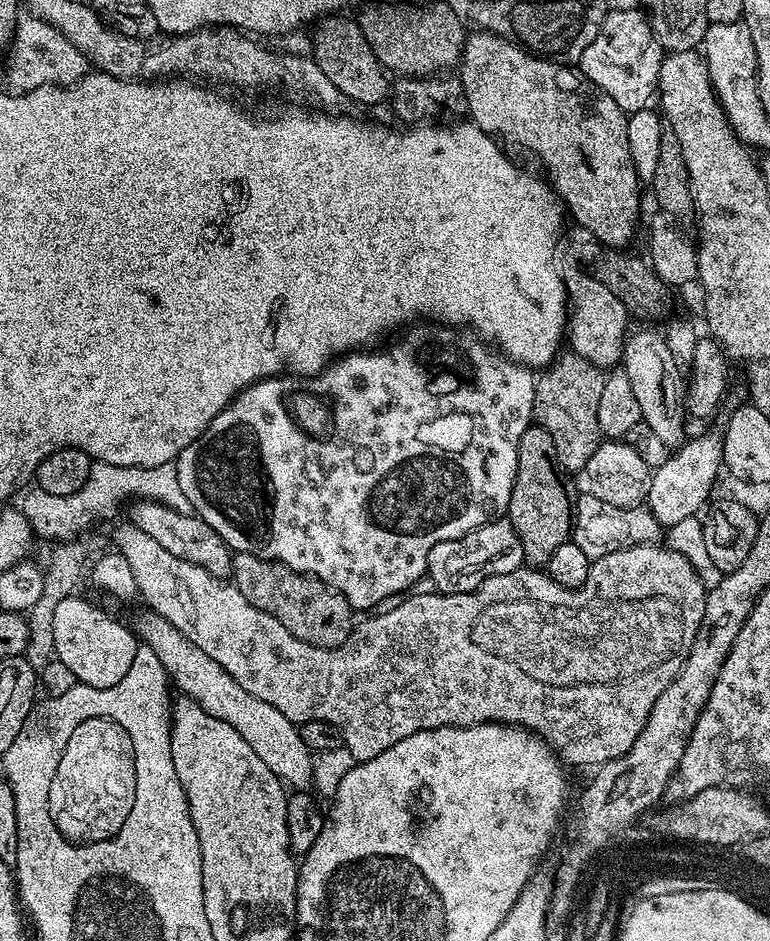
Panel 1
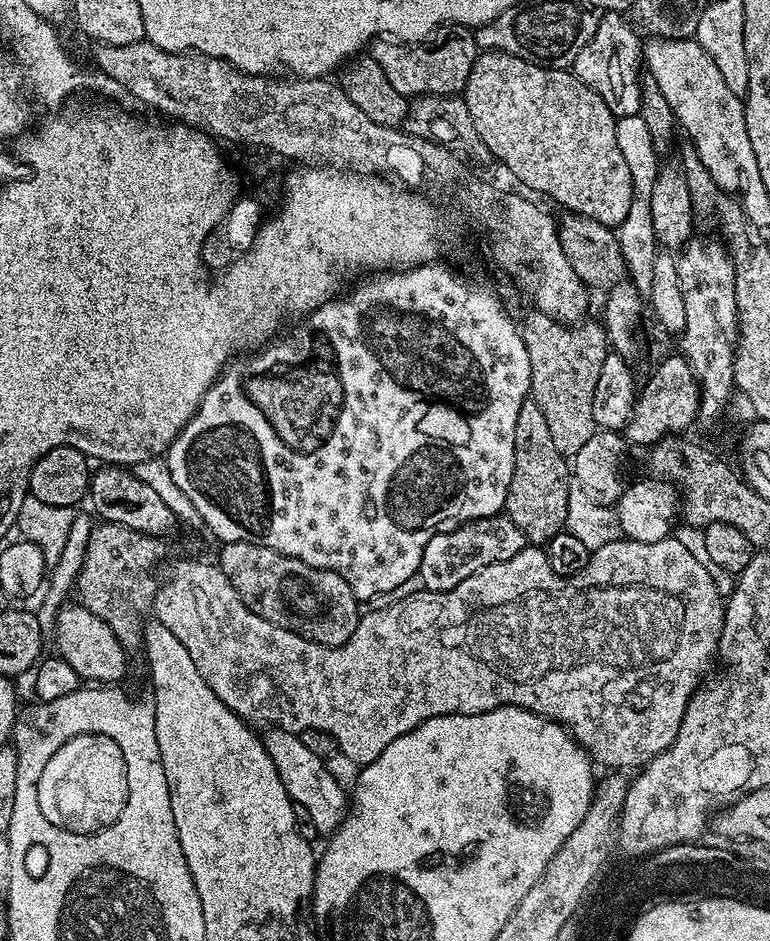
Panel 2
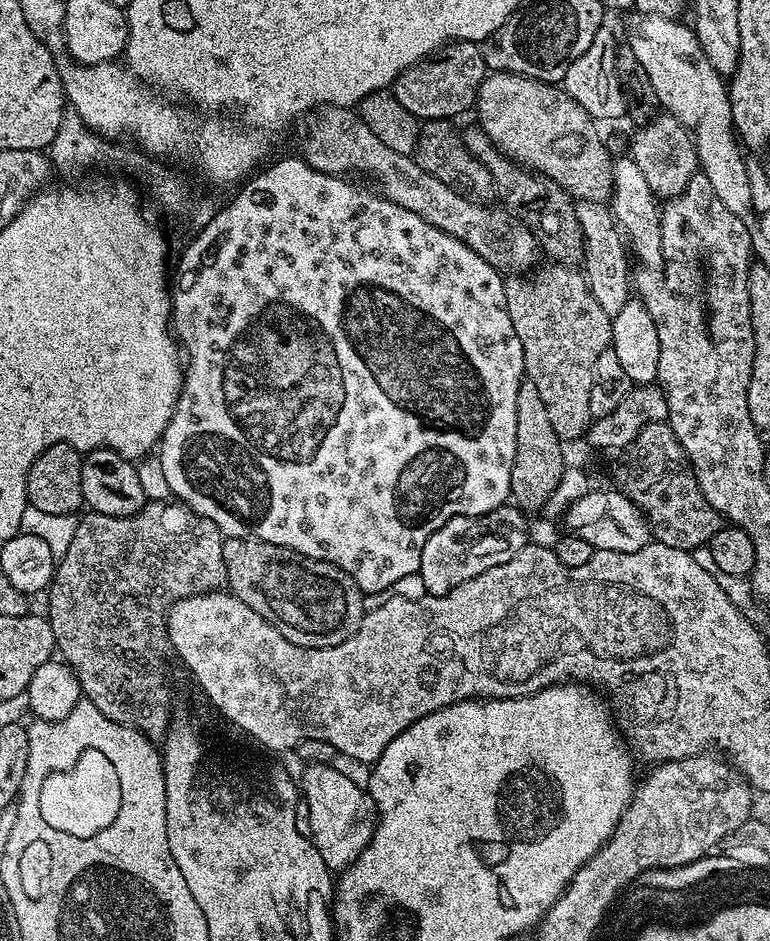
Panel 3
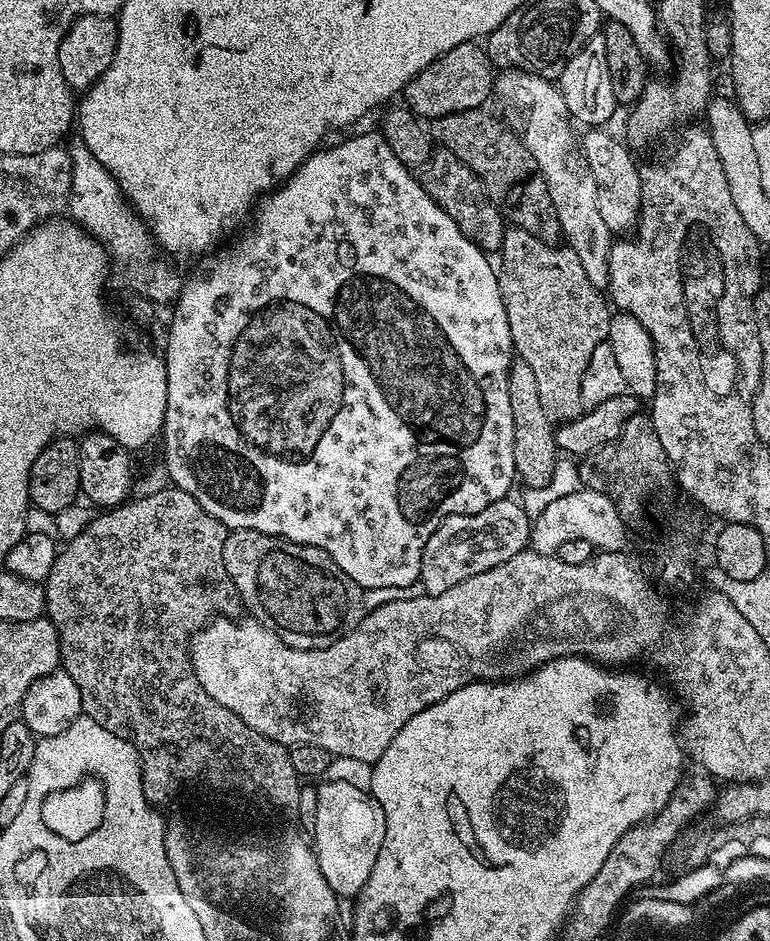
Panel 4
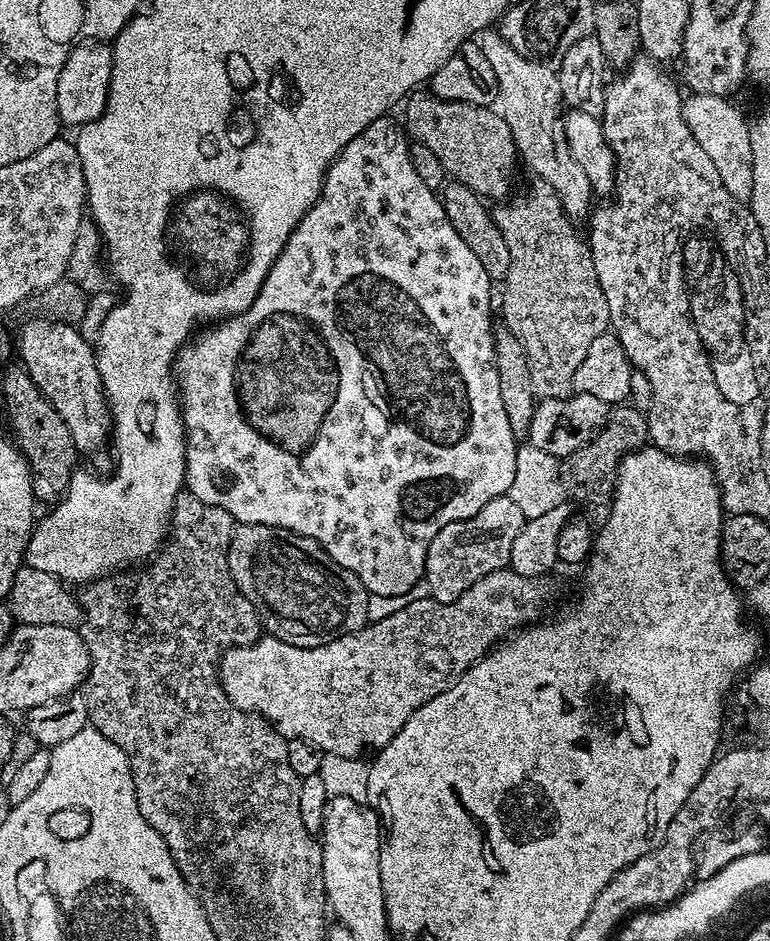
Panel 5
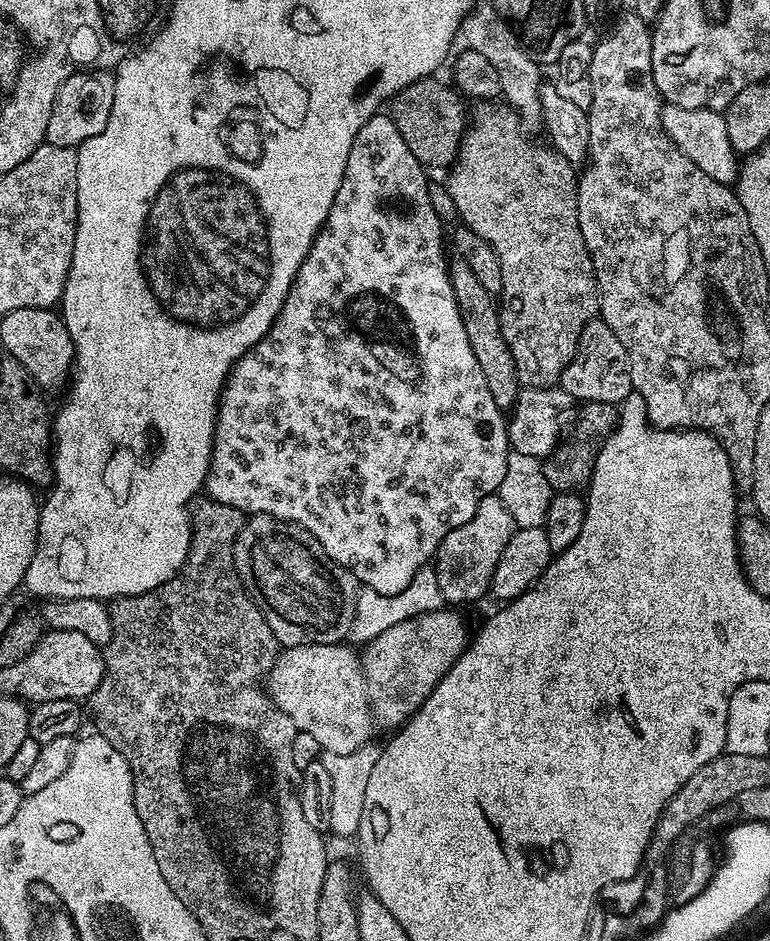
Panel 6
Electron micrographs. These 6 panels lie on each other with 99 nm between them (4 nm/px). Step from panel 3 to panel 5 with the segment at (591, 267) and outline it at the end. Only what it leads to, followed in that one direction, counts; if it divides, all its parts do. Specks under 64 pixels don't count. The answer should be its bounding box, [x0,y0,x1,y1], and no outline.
[474,27,594,222]

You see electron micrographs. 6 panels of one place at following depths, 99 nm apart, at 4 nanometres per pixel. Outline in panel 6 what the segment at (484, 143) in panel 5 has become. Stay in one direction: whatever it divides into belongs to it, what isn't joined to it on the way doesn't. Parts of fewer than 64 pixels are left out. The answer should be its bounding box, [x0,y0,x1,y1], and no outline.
[390,78,466,168]

